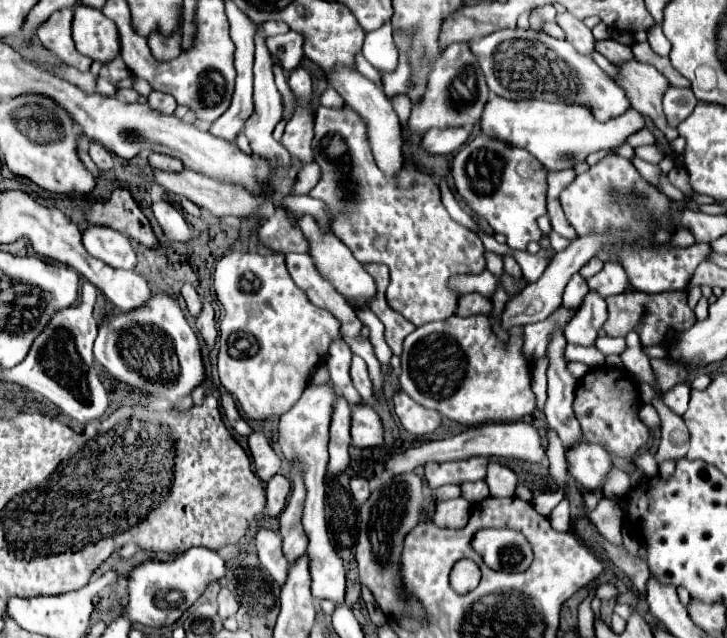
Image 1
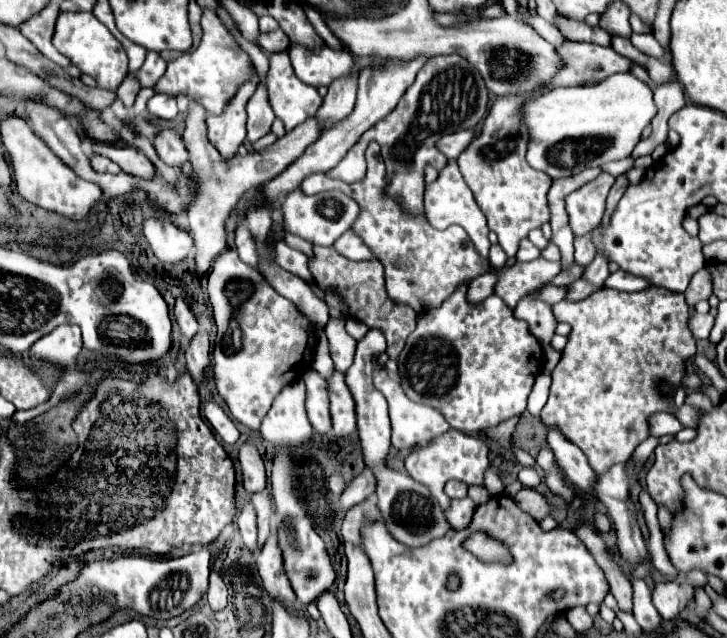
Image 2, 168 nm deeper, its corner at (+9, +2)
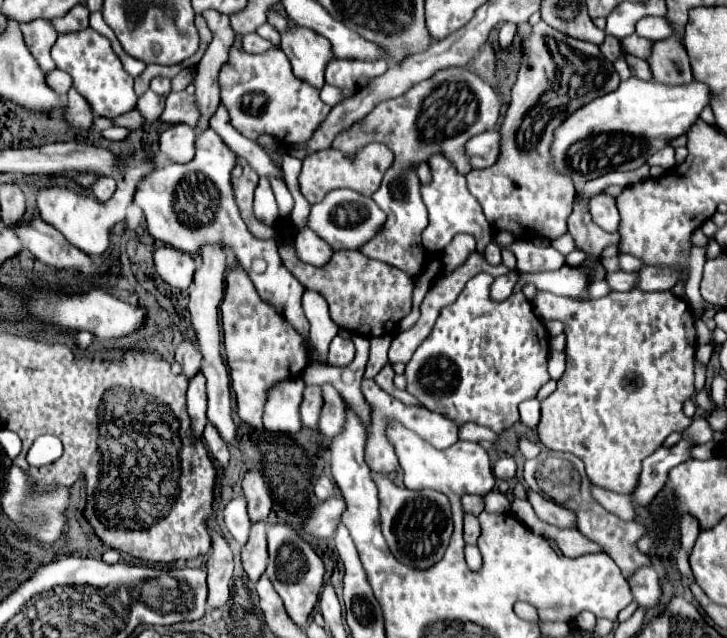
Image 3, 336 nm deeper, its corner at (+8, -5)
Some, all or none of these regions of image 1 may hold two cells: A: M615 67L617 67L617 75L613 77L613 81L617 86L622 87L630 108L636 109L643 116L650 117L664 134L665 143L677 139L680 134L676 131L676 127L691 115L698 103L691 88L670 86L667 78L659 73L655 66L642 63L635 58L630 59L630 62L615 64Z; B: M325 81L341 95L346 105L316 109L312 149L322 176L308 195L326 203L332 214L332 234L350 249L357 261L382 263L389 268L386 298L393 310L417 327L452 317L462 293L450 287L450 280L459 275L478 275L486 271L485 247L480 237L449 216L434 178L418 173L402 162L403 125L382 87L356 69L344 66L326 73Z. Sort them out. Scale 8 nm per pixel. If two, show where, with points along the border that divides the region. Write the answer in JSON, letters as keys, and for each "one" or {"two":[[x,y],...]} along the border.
{"A":{"two":[[670,86],[661,98],[661,105],[667,125],[675,128]]},"B":{"two":[[346,104],[364,121],[367,139],[376,164],[387,175],[394,174],[406,166]]}}

